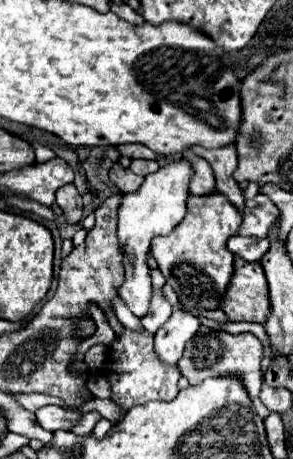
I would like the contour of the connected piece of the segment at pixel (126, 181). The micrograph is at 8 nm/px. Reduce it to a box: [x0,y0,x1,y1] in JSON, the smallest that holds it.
[108,162,144,194]

